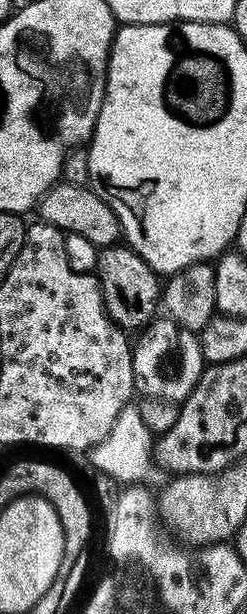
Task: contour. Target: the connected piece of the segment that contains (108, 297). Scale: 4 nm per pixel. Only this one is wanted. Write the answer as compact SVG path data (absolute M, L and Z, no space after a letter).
M116 245L104 247L94 269L101 289L107 316L124 329L142 329L156 318L161 303L161 279L132 247Z

